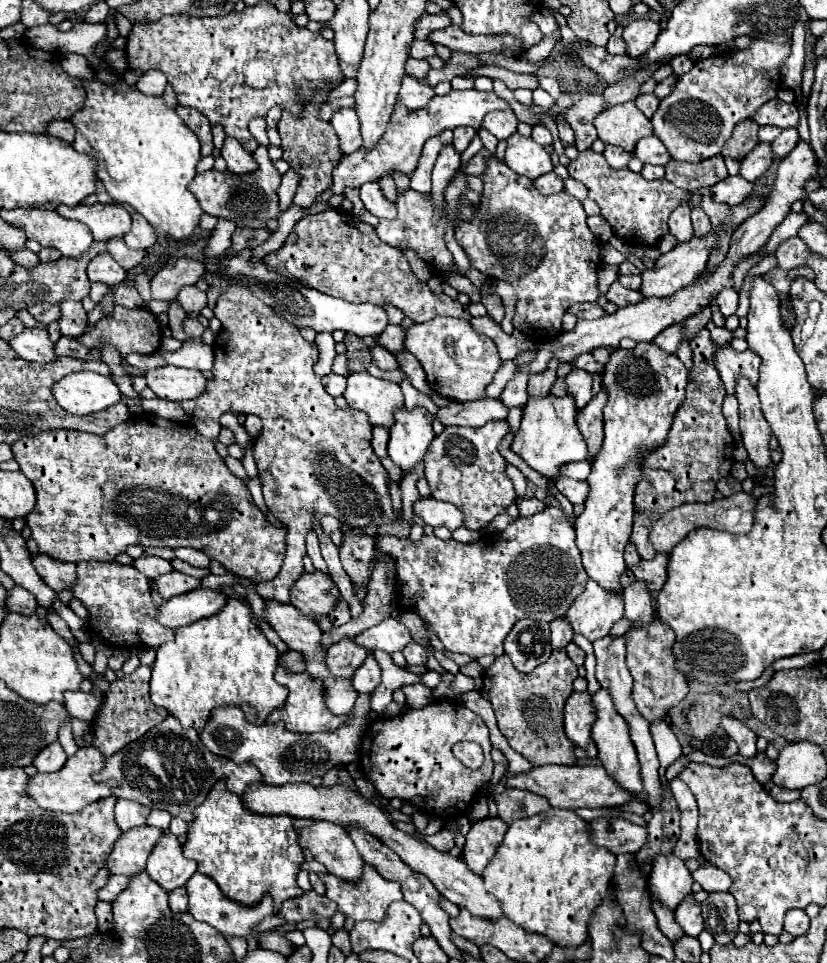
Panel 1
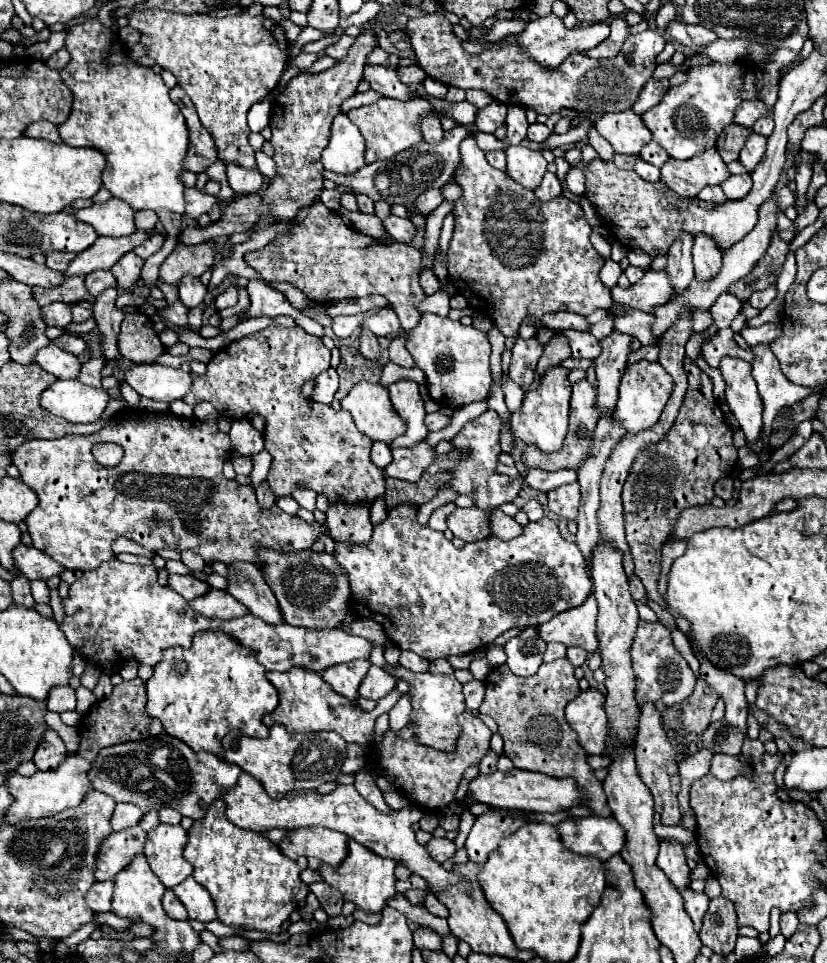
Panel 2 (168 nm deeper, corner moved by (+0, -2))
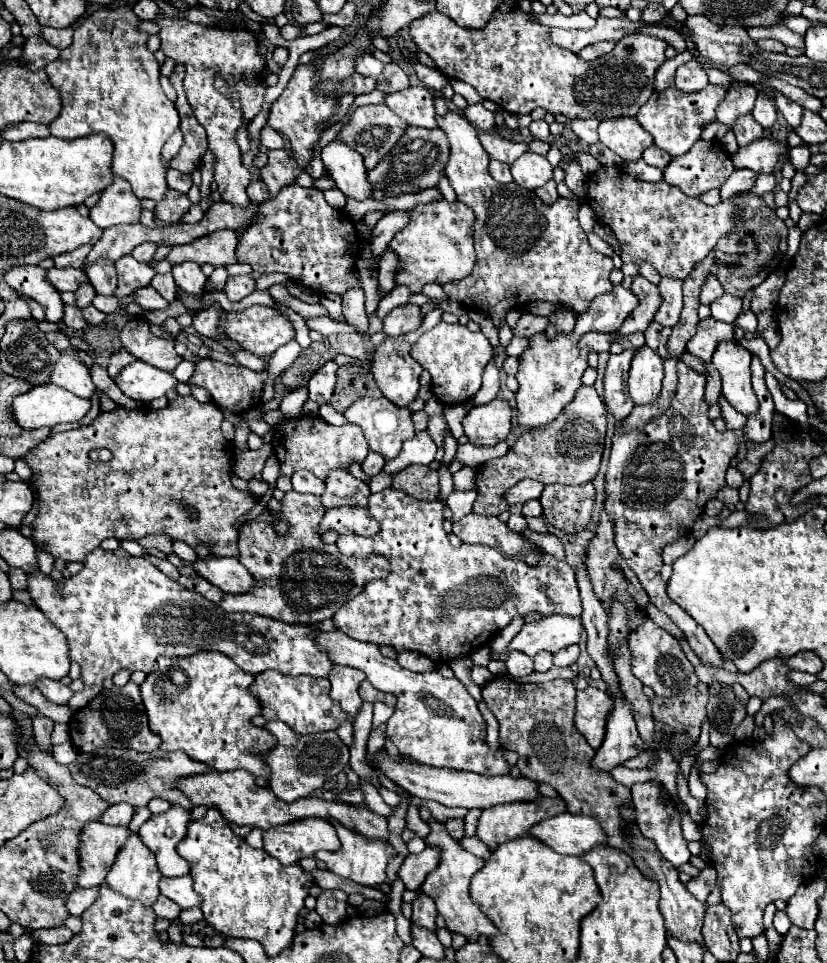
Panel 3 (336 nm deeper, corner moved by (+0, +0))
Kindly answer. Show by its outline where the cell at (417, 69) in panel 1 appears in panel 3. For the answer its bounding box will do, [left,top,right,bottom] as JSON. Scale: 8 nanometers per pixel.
[376,64,408,94]

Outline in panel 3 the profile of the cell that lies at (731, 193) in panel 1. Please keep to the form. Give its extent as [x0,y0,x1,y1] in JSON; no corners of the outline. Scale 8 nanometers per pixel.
[720,168,756,200]

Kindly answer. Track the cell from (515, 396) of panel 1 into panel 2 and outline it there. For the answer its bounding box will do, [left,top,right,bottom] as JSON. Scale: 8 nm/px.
[510,338,542,386]

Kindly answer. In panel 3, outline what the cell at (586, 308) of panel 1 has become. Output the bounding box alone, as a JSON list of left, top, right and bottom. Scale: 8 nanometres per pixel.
[514,314,550,336]

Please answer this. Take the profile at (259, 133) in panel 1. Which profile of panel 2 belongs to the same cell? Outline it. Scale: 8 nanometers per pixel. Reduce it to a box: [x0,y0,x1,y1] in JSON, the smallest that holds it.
[248,96,274,132]

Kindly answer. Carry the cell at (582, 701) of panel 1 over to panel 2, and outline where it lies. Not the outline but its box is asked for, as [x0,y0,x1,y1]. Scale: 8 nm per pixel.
[566,690,606,754]

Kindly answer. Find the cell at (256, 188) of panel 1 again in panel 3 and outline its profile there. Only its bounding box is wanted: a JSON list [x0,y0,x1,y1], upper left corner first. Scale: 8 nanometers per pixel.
[154,190,192,224]

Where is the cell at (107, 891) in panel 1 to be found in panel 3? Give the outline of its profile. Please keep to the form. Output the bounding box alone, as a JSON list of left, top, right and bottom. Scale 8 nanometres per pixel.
[68,888,100,916]

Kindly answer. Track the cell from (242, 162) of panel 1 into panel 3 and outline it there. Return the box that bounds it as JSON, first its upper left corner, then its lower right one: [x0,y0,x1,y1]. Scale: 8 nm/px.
[246,180,270,202]

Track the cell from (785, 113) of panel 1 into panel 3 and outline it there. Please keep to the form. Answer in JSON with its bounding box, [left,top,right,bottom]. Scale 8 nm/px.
[716,82,756,128]

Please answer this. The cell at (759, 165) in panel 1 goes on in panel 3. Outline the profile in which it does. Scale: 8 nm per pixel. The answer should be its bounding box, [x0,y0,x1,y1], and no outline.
[732,114,764,148]

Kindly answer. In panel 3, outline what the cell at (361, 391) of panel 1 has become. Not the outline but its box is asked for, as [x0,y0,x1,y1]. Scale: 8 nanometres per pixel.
[344,396,414,460]

